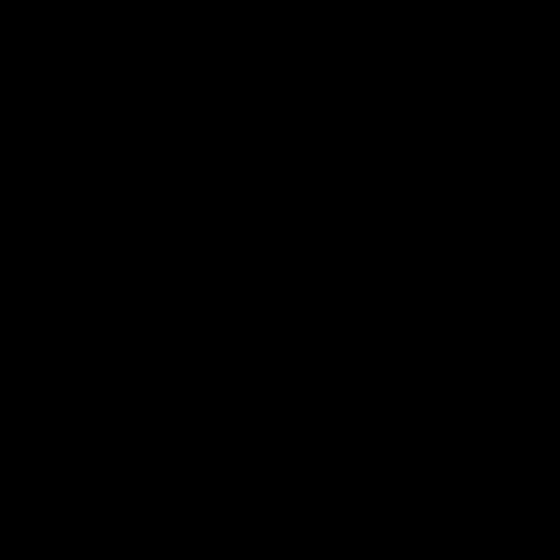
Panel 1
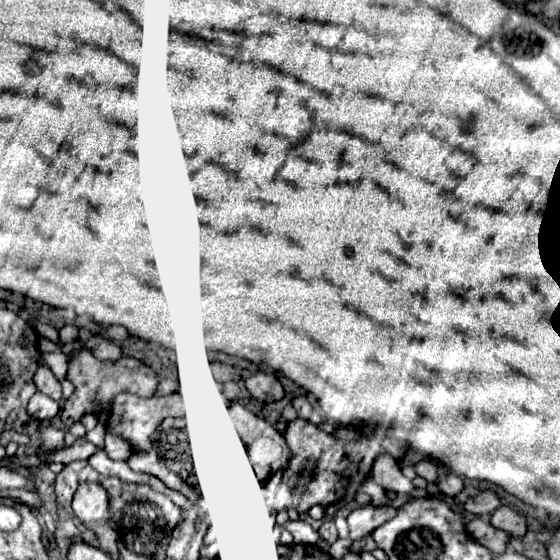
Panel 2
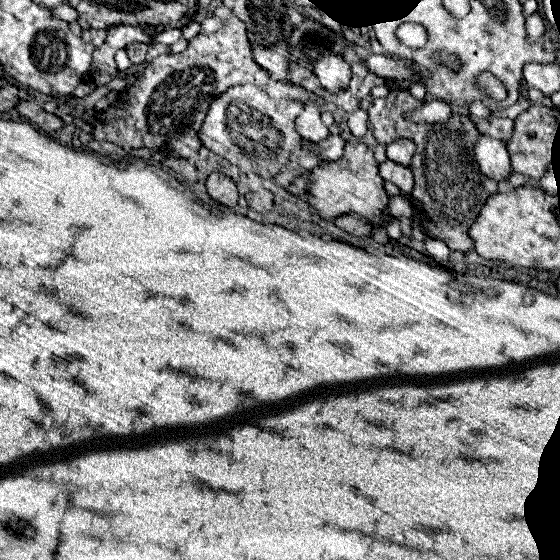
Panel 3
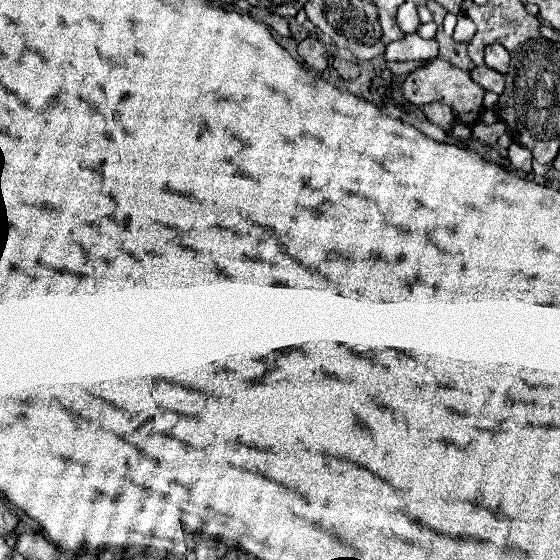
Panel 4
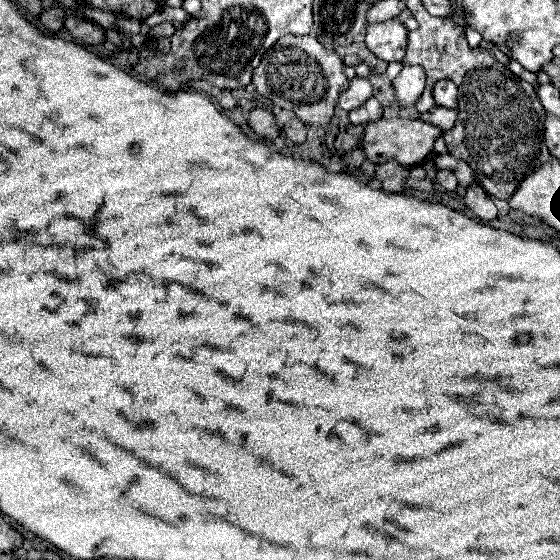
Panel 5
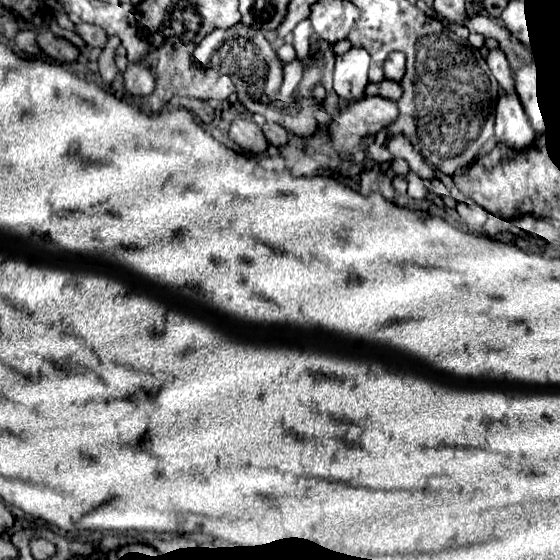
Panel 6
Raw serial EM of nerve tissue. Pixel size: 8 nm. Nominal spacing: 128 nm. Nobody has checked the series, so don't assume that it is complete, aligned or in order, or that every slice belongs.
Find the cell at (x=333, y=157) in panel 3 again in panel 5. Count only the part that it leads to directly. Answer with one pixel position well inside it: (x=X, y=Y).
(x=360, y=90)

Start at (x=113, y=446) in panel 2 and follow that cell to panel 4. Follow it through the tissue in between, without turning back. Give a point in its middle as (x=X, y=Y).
(x=408, y=22)

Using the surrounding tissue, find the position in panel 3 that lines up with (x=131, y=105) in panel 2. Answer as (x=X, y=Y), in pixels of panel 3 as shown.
(x=350, y=422)

